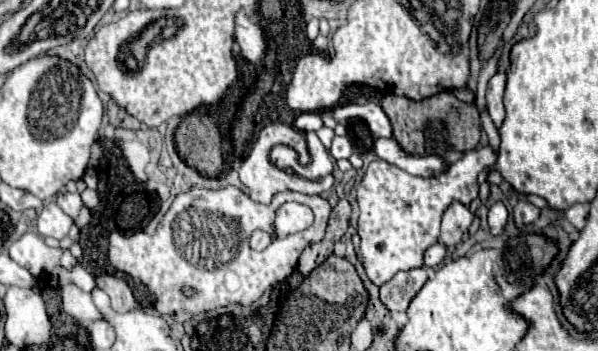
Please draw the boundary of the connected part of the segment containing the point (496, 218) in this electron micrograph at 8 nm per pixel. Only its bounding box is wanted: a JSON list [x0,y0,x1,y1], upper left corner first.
[488,203,508,235]

